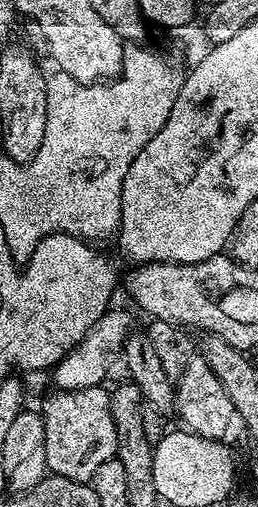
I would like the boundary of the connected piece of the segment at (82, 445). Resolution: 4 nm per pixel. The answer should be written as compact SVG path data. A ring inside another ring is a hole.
M100 385L76 391L59 389L41 407L45 425L45 461L50 474L87 483L99 475L101 465L116 458L118 435L111 414L111 395L105 388Z

